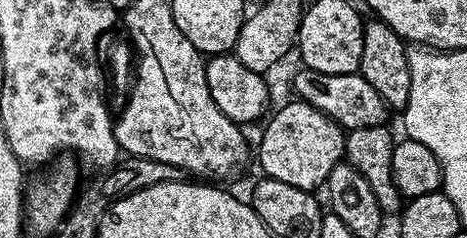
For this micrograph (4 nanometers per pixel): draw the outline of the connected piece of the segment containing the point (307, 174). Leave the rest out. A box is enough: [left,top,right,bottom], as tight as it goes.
[260,99,346,191]

